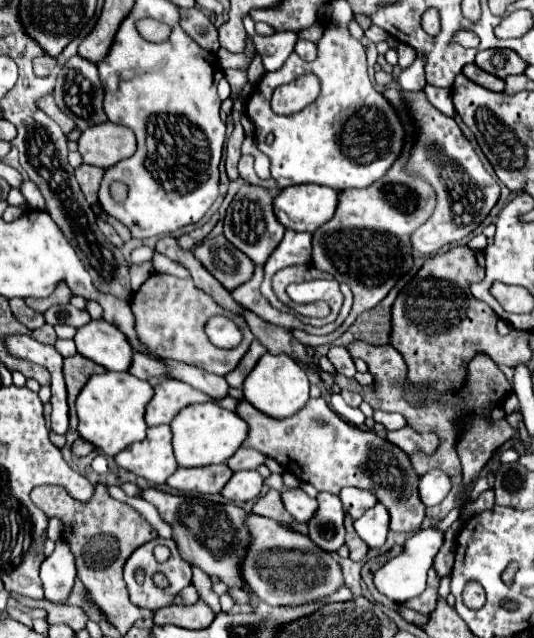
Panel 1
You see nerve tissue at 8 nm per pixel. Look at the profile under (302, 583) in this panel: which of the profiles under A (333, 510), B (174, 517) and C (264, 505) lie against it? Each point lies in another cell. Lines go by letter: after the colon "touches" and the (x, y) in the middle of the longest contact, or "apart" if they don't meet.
A: touches (317, 545)
B: touches (246, 551)
C: touches (270, 518)

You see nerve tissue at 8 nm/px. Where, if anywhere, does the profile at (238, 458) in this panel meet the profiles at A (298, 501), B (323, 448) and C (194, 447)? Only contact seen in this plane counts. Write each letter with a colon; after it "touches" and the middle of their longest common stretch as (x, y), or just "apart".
A: apart
B: touches (256, 449)
C: touches (233, 453)

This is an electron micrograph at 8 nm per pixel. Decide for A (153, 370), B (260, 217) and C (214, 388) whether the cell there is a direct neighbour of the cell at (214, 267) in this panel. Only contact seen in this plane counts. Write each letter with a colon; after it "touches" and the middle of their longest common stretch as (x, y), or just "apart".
A: apart
B: touches (239, 249)
C: apart

